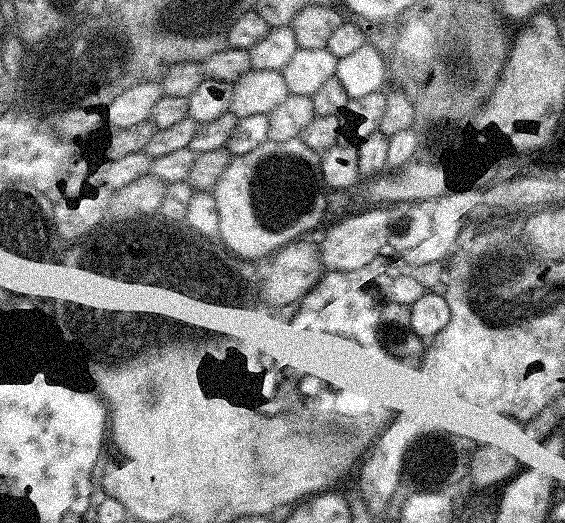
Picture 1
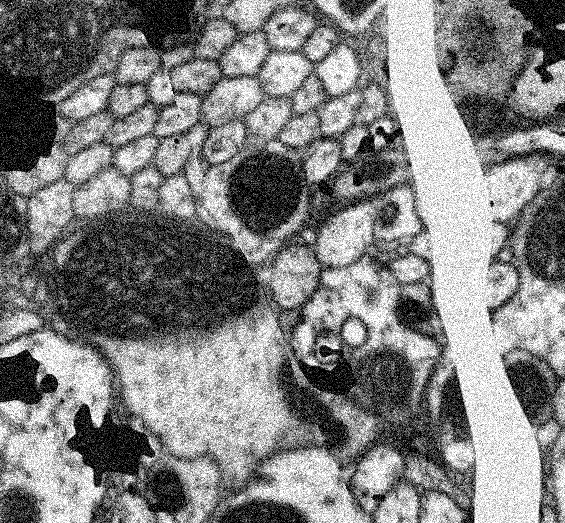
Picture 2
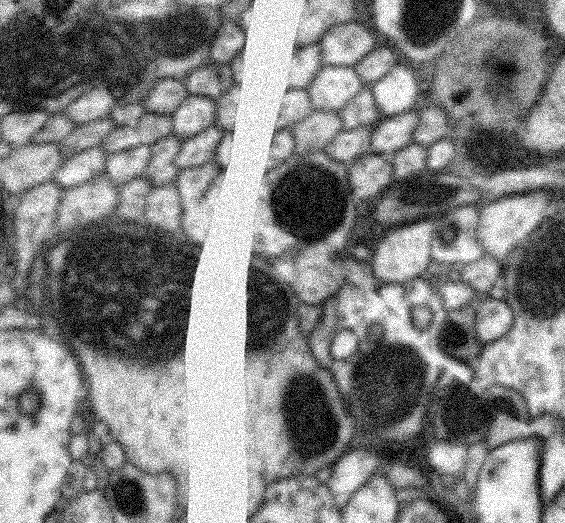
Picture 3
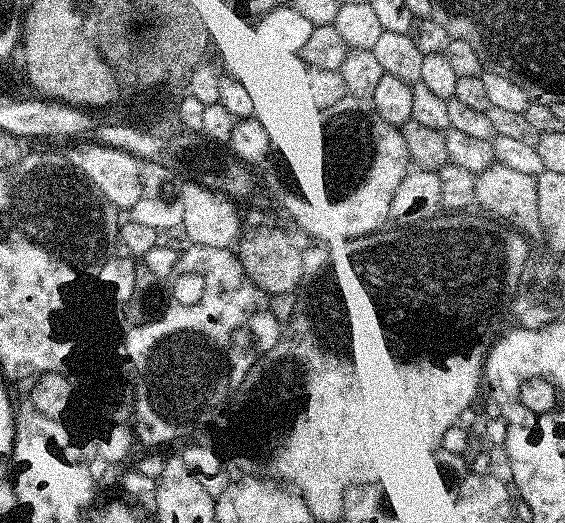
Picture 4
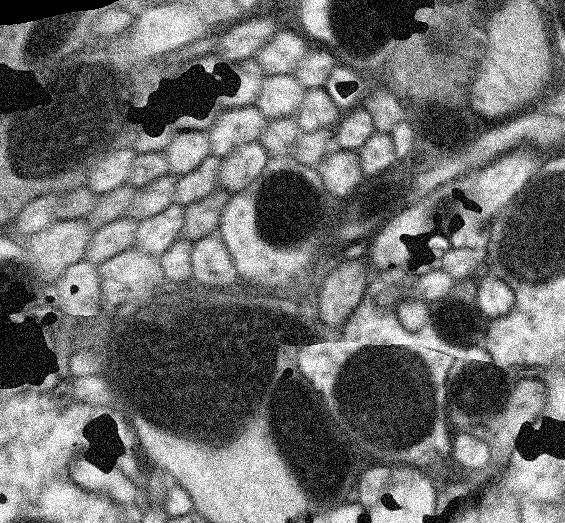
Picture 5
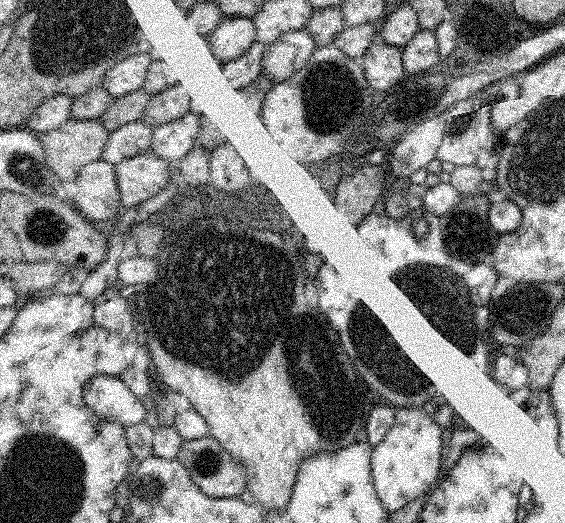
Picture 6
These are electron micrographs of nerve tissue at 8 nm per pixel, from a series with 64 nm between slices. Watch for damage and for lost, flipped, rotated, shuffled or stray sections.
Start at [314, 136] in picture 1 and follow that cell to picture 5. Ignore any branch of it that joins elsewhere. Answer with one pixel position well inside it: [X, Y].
[309, 151]

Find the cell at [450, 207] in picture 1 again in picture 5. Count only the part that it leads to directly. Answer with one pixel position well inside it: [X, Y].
[499, 183]

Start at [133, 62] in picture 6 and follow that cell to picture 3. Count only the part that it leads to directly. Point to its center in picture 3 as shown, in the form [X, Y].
[94, 105]

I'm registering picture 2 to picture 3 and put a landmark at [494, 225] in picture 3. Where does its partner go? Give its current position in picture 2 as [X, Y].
[498, 187]

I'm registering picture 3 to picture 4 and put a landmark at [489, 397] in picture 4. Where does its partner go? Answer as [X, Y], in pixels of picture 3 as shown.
[78, 406]

